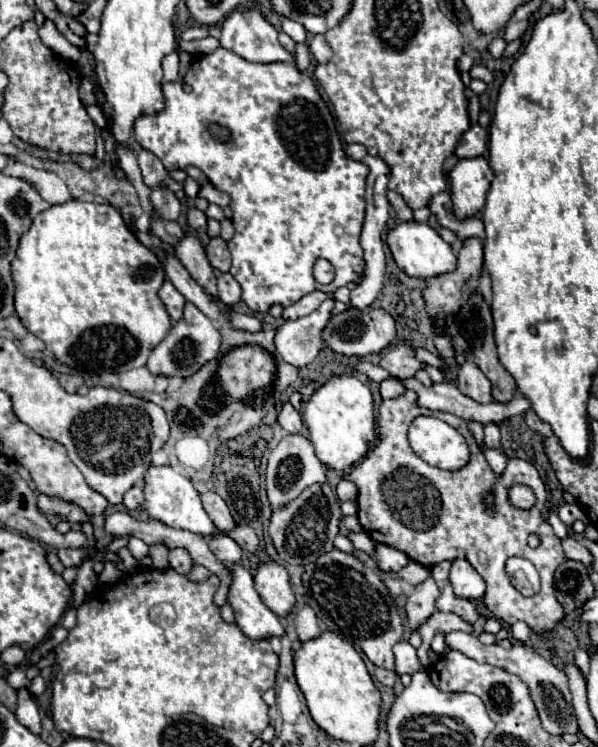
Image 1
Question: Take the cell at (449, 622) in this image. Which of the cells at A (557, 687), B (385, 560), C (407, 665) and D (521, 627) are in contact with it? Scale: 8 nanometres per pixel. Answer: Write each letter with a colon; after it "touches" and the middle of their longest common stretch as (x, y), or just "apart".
A: touches (462, 630)
B: apart
C: touches (420, 659)
D: apart

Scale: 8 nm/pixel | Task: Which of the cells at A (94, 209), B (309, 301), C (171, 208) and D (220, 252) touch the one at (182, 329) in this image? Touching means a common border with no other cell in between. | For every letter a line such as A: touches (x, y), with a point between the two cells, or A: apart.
A: touches (157, 344)
B: apart
C: apart
D: apart

